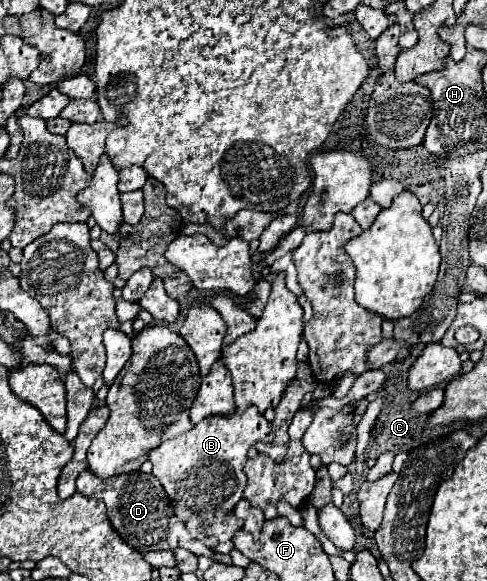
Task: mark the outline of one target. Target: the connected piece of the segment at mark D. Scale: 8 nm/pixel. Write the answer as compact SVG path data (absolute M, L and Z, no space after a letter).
M82 471L76 479L78 493L86 497L96 497L106 503L108 509L108 519L112 527L118 531L118 535L136 551L146 553L146 551L160 551L160 549L188 549L194 555L204 555L210 557L212 561L218 561L214 553L208 551L208 547L196 539L190 537L186 531L184 523L174 515L174 505L170 503L164 487L154 475L146 475L142 471L138 473L126 473L118 477L110 477L106 481L100 481L92 471Z

